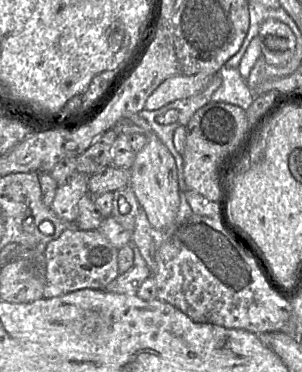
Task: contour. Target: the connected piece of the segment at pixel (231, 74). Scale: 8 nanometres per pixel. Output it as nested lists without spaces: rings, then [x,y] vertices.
[[[226,67],[219,70],[222,83],[212,94],[212,103],[227,103],[247,110],[254,101],[254,95],[250,91],[238,68]]]

